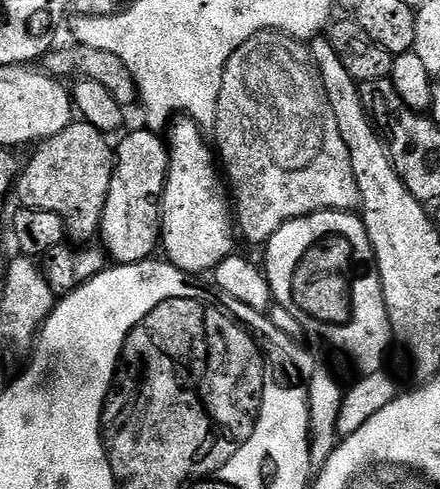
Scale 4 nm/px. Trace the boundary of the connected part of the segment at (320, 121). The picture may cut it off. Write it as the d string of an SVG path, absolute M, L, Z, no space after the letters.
M273 31L257 33L248 39L248 43L244 43L244 47L235 51L232 59L228 59L212 137L225 180L232 190L237 232L243 233L258 247L265 246L272 235L276 235L276 231L292 219L325 209L354 211L359 208L358 188L348 147L344 147L332 103L328 103L328 95L310 54L309 44L297 41L295 37Z

